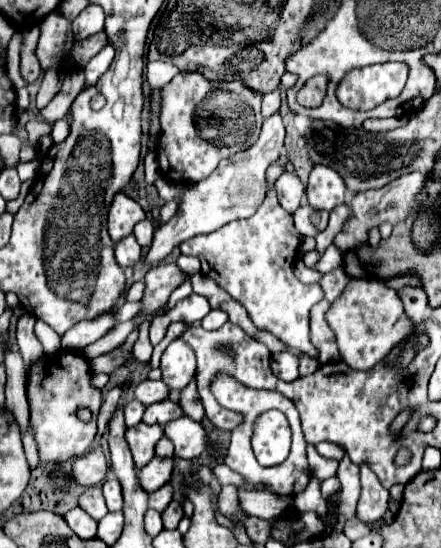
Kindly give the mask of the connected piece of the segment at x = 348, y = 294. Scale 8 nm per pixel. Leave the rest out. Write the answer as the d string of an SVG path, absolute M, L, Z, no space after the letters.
M350 281L342 297L328 309L326 321L336 333L342 361L358 371L372 369L376 363L384 361L398 343L414 337L414 323L406 315L398 293L382 281Z

